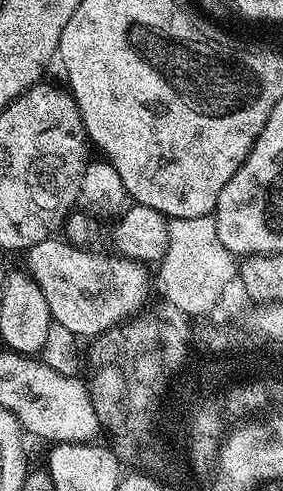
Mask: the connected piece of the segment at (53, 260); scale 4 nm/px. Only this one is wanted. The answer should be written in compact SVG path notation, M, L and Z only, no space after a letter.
M51 238L45 240L44 242L36 242L36 246L32 246L25 253L26 260L30 263L28 266L28 273L31 278L33 278L38 286L40 286L41 293L44 294L45 301L48 302L48 310L50 311L53 323L59 324L60 326L66 327L68 330L72 330L72 334L75 338L82 338L82 336L87 336L87 338L93 338L100 335L101 332L106 332L109 328L115 328L118 324L123 324L125 320L129 320L131 316L138 315L139 312L143 311L147 307L148 301L146 299L150 296L150 286L152 290L152 276L150 276L146 271L148 271L147 265L140 260L130 259L121 254L113 254L114 256L109 256L106 252L89 252L85 246L79 246L77 243L69 243L65 239Z

